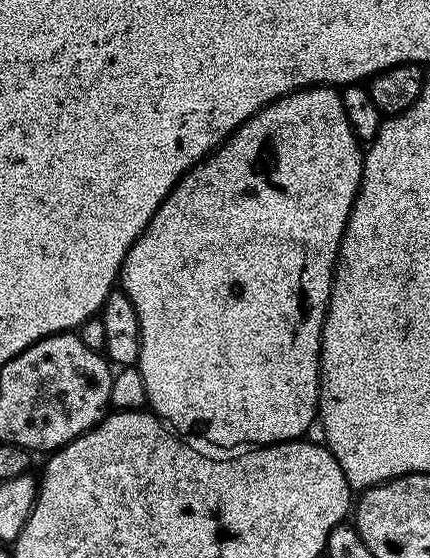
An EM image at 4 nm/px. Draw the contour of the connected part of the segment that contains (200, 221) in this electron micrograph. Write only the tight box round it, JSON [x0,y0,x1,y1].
[120,86,364,448]

